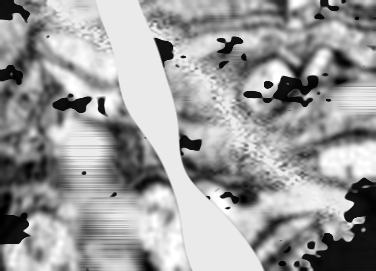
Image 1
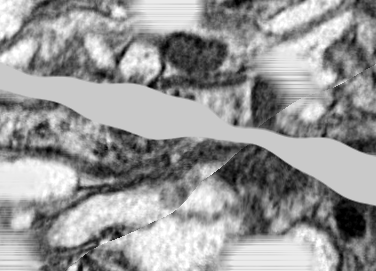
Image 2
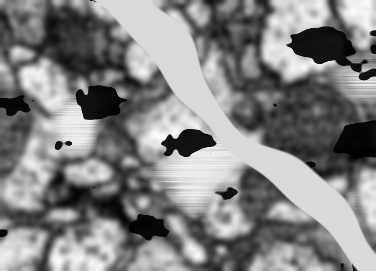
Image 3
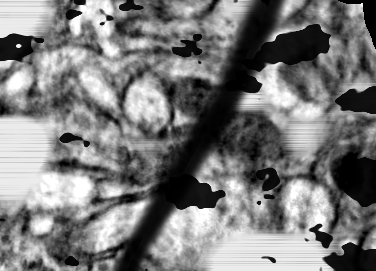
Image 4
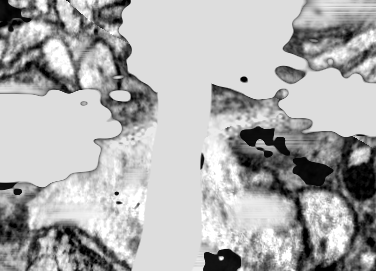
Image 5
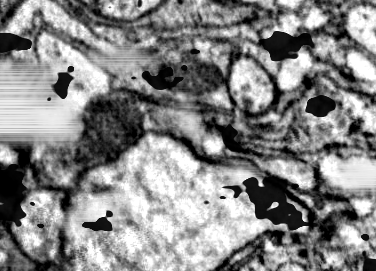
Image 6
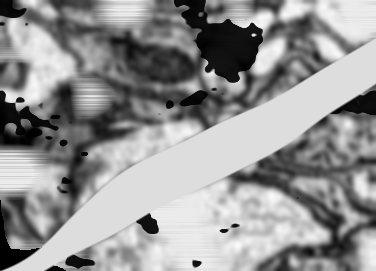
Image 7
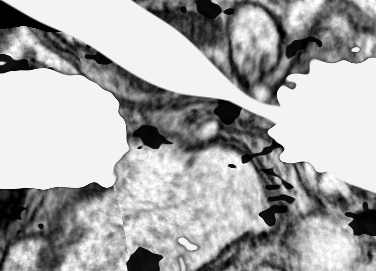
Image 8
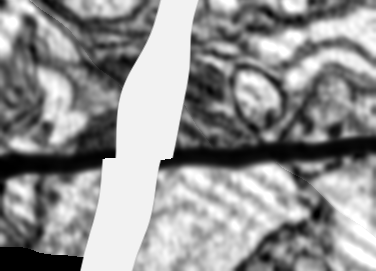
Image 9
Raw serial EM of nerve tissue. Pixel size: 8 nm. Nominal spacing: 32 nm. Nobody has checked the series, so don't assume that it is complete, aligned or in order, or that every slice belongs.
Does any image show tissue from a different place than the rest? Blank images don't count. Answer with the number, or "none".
3

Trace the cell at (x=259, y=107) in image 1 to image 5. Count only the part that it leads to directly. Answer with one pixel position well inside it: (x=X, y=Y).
(x=97, y=75)

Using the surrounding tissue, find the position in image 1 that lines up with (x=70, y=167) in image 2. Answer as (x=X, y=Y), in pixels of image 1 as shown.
(x=330, y=146)

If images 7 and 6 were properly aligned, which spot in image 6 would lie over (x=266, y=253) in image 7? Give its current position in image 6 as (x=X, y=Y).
(x=239, y=241)

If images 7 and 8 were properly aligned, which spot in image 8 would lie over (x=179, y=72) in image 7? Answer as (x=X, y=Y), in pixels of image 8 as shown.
(x=210, y=39)

